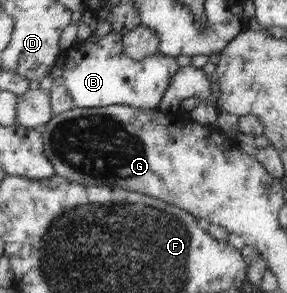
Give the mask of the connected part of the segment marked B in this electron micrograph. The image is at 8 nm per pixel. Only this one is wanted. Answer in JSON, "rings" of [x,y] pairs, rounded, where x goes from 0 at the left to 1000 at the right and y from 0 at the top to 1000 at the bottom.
{"rings":[[[387,106],[366,123],[314,119],[216,171],[178,239],[195,290],[226,294],[272,369],[446,358],[495,375],[540,372],[599,263],[624,242],[613,198],[557,184],[467,205],[429,174],[429,119]]]}

